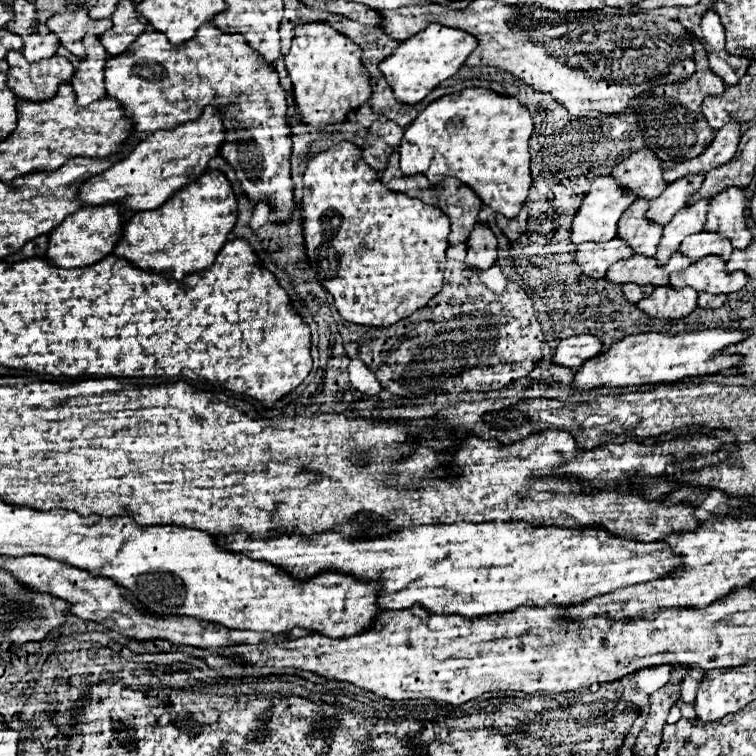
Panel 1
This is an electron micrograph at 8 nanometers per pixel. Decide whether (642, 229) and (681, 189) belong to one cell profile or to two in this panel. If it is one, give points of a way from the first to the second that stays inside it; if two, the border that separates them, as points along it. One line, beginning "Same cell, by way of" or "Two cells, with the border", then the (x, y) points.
Two cells, with the border (650, 201), (648, 211), (645, 215), (645, 219), (651, 220), (656, 224), (661, 224), (663, 227)

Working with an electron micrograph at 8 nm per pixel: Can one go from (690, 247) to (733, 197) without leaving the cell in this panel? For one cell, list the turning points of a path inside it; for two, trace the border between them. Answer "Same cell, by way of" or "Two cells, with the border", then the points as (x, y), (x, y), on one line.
Two cells, with the border (703, 231), (713, 232), (719, 234), (720, 236), (723, 236), (724, 238), (727, 238), (732, 243), (732, 246), (735, 249)

